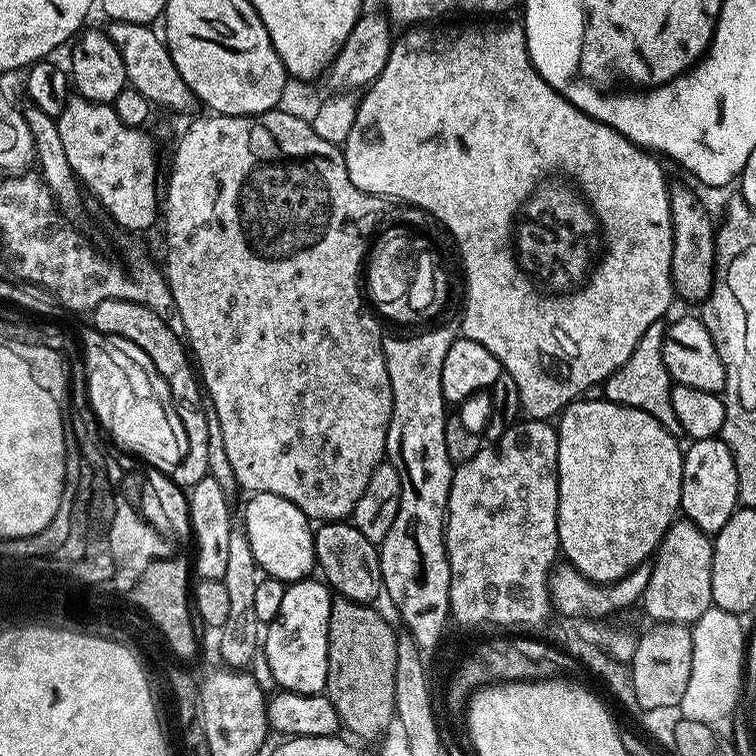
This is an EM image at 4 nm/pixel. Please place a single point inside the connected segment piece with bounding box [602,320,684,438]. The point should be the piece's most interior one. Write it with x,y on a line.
642,382

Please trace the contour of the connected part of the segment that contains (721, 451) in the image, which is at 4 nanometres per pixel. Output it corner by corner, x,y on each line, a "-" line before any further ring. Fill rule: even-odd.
711,436
701,440
692,440
683,449
682,494
680,495
680,512
696,524
701,531
715,534
726,526
726,522
738,507
739,482
735,458
726,442

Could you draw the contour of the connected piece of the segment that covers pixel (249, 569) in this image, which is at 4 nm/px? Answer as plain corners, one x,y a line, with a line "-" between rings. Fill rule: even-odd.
233,523
230,530
230,550
226,554
226,574
222,581
230,594
230,614
224,626
219,629
220,650
224,654
223,663
235,669
248,666
258,656
258,621
254,614
254,590
262,579
258,562
254,558
254,550
250,550
250,538
246,538
243,523

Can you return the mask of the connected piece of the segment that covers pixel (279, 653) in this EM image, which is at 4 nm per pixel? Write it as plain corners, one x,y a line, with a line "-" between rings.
305,578
289,583
286,598
282,598
282,610
267,625
262,636
262,656
268,659
268,668
281,689
301,692
307,696
323,693
328,687
328,623
332,613
333,593
323,579

